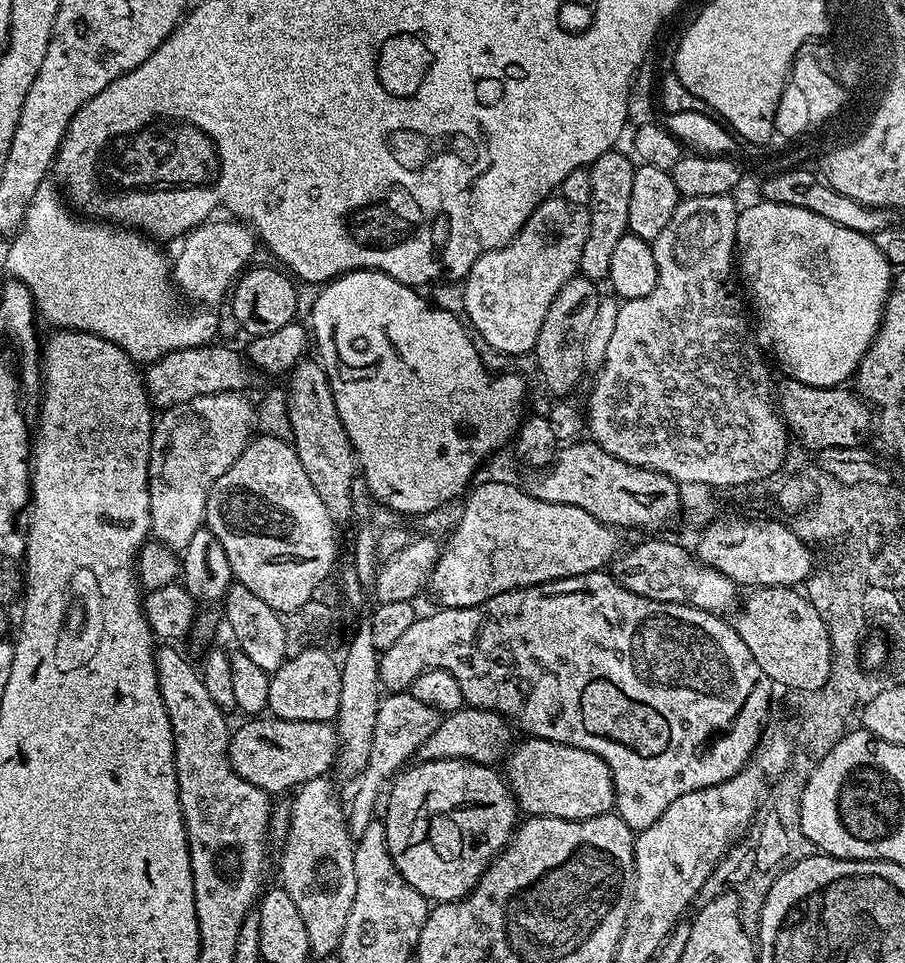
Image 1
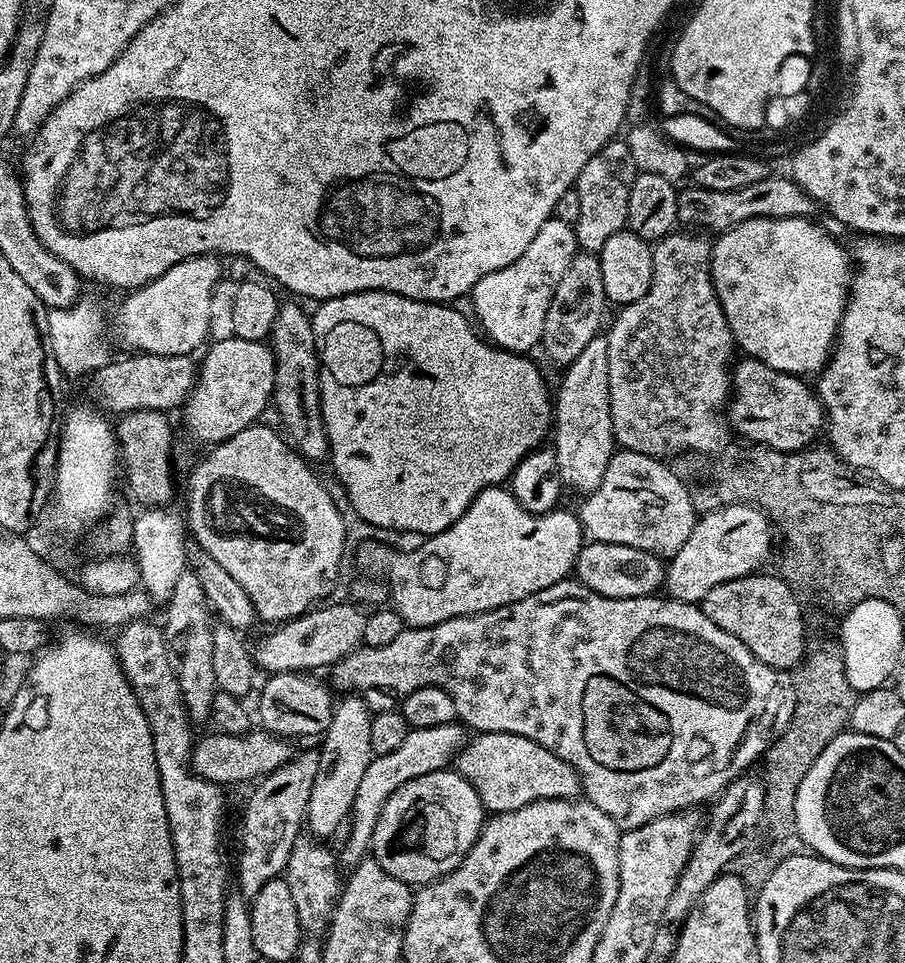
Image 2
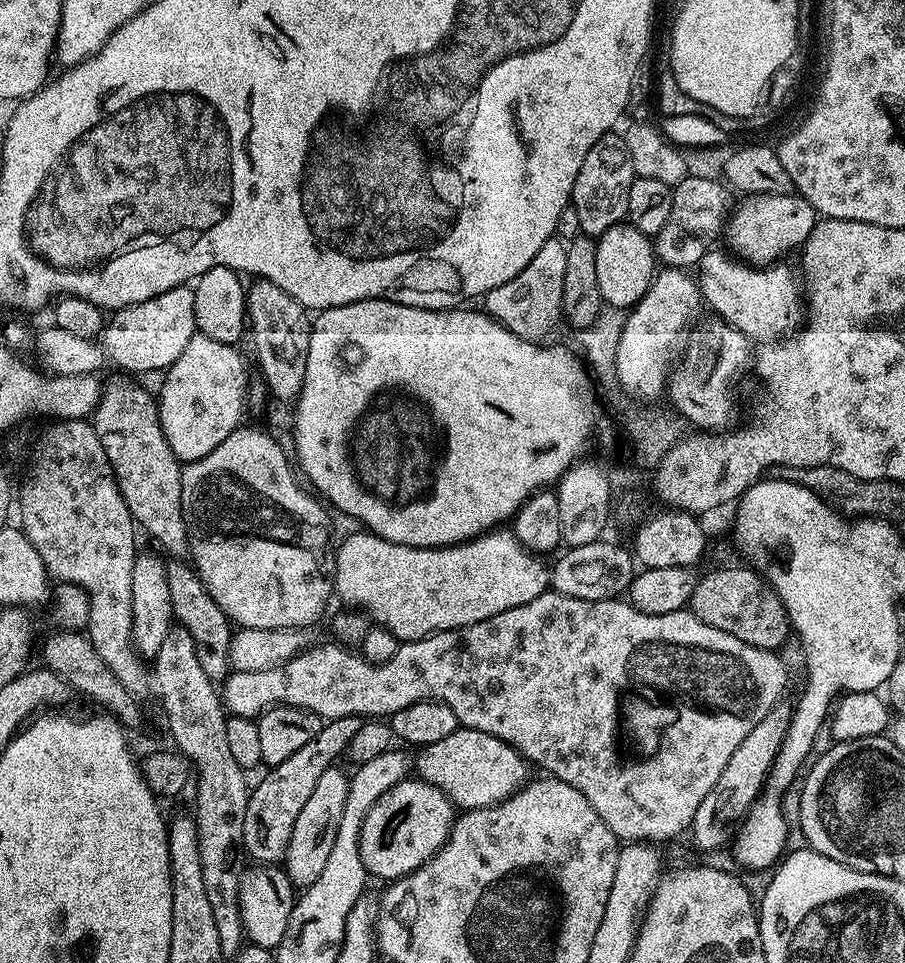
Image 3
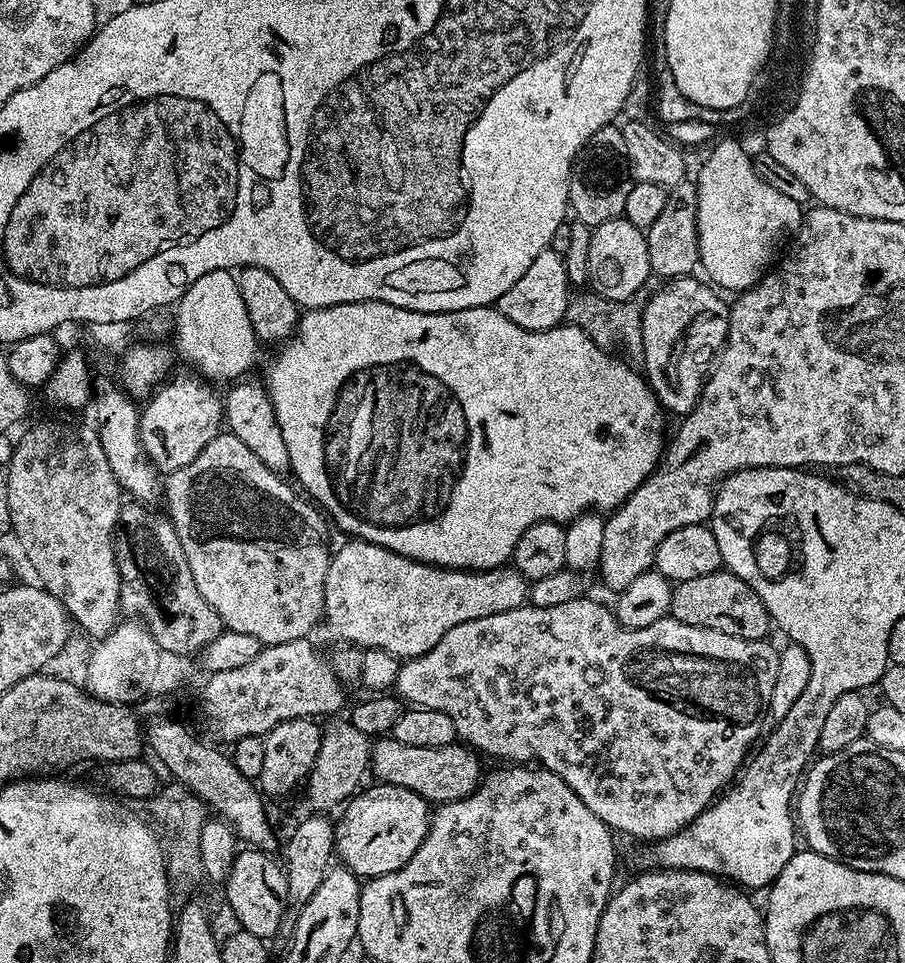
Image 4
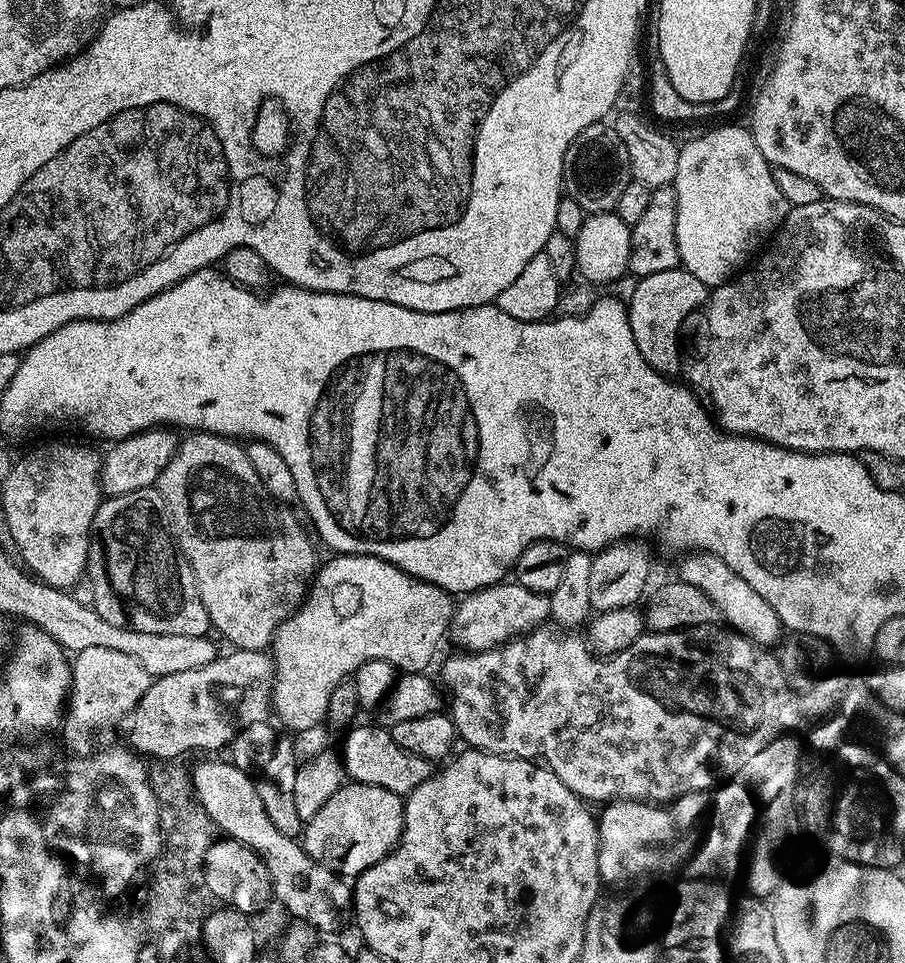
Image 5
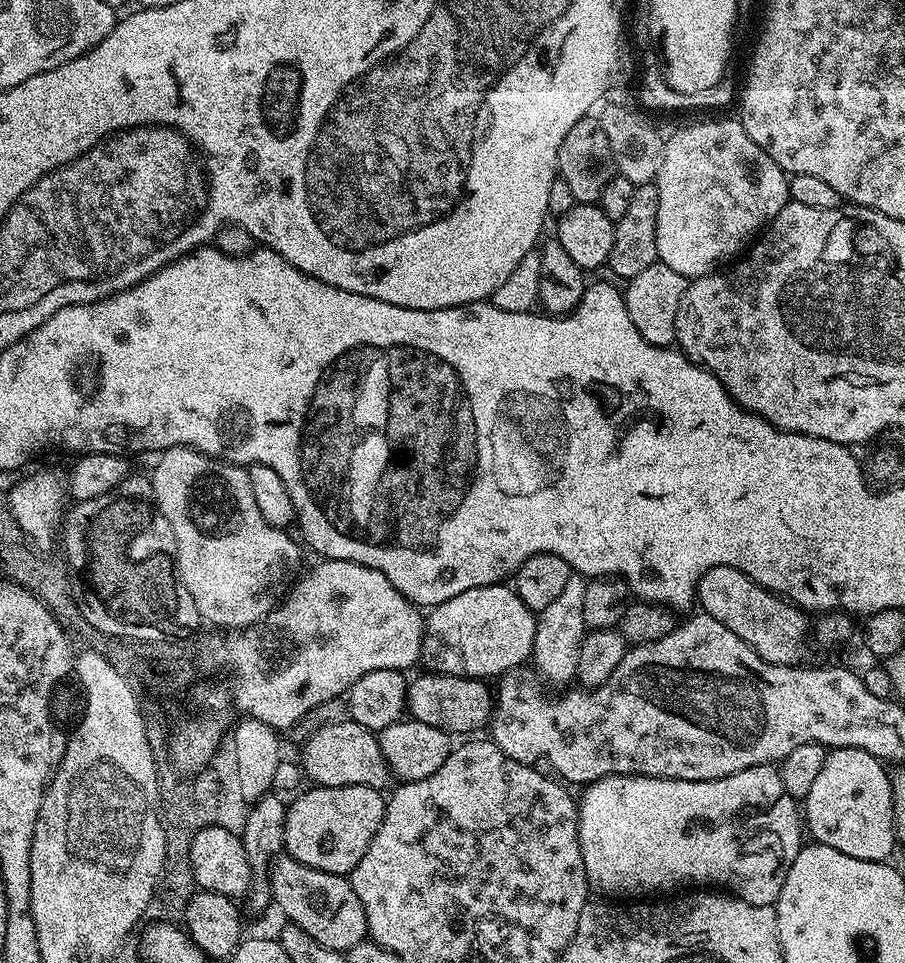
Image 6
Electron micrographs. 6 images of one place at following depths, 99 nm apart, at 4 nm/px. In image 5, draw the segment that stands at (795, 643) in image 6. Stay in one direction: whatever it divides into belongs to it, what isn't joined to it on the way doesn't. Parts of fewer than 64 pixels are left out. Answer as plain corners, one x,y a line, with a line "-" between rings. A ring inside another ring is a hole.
692,550
681,555
679,560
678,579
690,582
690,586
698,586
698,590
702,590
702,594
706,594
710,602
714,602
717,613
728,623
725,625
731,631
761,646
776,646
781,643
782,625
770,602
766,602
766,598
762,598
762,594
758,594
758,590
754,590
754,586
750,586
746,578
734,574
734,570
730,570
730,566
722,562
722,558
709,552

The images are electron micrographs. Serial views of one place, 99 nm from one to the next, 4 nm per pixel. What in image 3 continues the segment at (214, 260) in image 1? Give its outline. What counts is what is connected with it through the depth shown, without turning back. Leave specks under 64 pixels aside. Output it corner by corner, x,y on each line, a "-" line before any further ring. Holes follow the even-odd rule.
191,287
169,288
158,298
131,304
113,311
110,319
103,325
103,331
95,339
75,337
55,326
44,328
36,340
36,352
43,367
58,376
77,376
92,374
100,364
100,352
124,374
132,372
163,373
186,350
190,338
197,335
196,315
194,314
194,291

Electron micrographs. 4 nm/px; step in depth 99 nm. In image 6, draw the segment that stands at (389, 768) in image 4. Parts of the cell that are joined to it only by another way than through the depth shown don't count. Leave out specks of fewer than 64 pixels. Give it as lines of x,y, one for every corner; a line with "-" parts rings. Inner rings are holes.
343,718
336,724
322,726
303,743
302,751
304,772
312,779
313,785
322,788
370,786
384,790
393,783
394,777
382,758
377,733
371,732
366,726
358,726
358,722
351,718

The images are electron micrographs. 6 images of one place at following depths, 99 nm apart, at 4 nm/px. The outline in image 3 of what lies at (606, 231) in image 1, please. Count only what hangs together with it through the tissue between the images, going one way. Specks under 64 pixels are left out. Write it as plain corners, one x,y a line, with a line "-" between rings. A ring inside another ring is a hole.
609,134
598,138
598,142
590,146
582,162
582,170
578,170
578,178
574,178
570,201
571,208
578,214
578,226
583,235
598,238
627,217
630,186
636,178
623,135

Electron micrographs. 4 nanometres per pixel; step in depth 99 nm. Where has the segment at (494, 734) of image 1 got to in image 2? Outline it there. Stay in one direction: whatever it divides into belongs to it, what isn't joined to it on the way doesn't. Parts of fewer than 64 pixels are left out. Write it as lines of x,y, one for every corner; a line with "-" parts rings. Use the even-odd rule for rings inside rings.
453,722
446,726
428,726
426,728
408,728
402,742
389,753
373,755
362,782
355,791
350,823
347,825
348,837
344,840
344,849
338,852
341,865
355,866
369,855
372,847
372,831
378,822
378,814
382,814
382,806
406,782
418,778
422,774
443,772
455,761
455,758
466,743
465,725

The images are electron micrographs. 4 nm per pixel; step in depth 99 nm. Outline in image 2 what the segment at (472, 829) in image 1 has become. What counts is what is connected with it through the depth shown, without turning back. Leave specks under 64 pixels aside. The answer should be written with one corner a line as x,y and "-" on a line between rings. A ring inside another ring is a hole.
455,770
422,774
394,790
372,831
371,859
409,886
423,886
450,874
466,858
484,828
486,809
478,790

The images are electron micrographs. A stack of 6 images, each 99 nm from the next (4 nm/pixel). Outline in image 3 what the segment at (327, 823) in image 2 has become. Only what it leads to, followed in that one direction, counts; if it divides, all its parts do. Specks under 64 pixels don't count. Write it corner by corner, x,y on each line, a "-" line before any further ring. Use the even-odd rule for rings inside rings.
329,766
318,778
318,783
314,786
309,801
302,806
302,811
294,822
293,833
290,834
290,845
287,846
284,859
284,869
289,880
294,882
298,880
297,876
304,875
305,883
312,884
326,866
338,826
341,825
342,811
348,793
348,777
349,775
343,772
340,766

